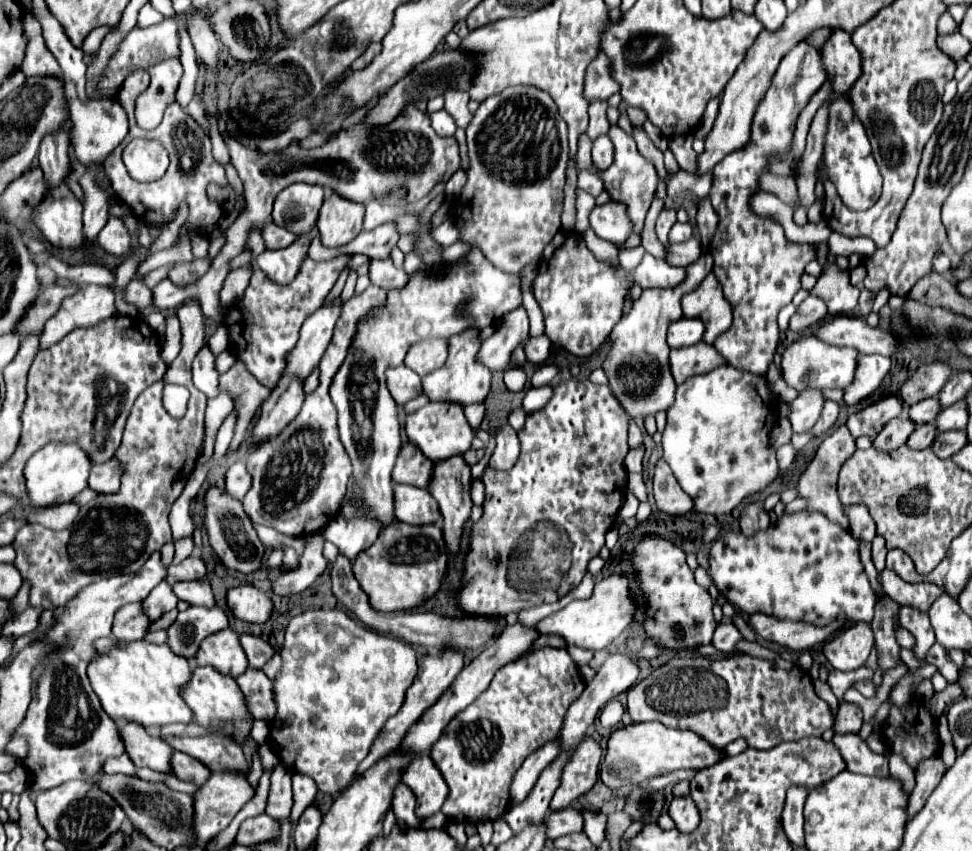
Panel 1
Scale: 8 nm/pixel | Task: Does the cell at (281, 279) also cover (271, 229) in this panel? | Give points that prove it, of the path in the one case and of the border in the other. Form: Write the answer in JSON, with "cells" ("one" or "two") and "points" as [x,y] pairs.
{"cells":"two","points":[[267,250],[278,250],[292,246],[292,243],[295,243],[299,239],[299,236]]}

